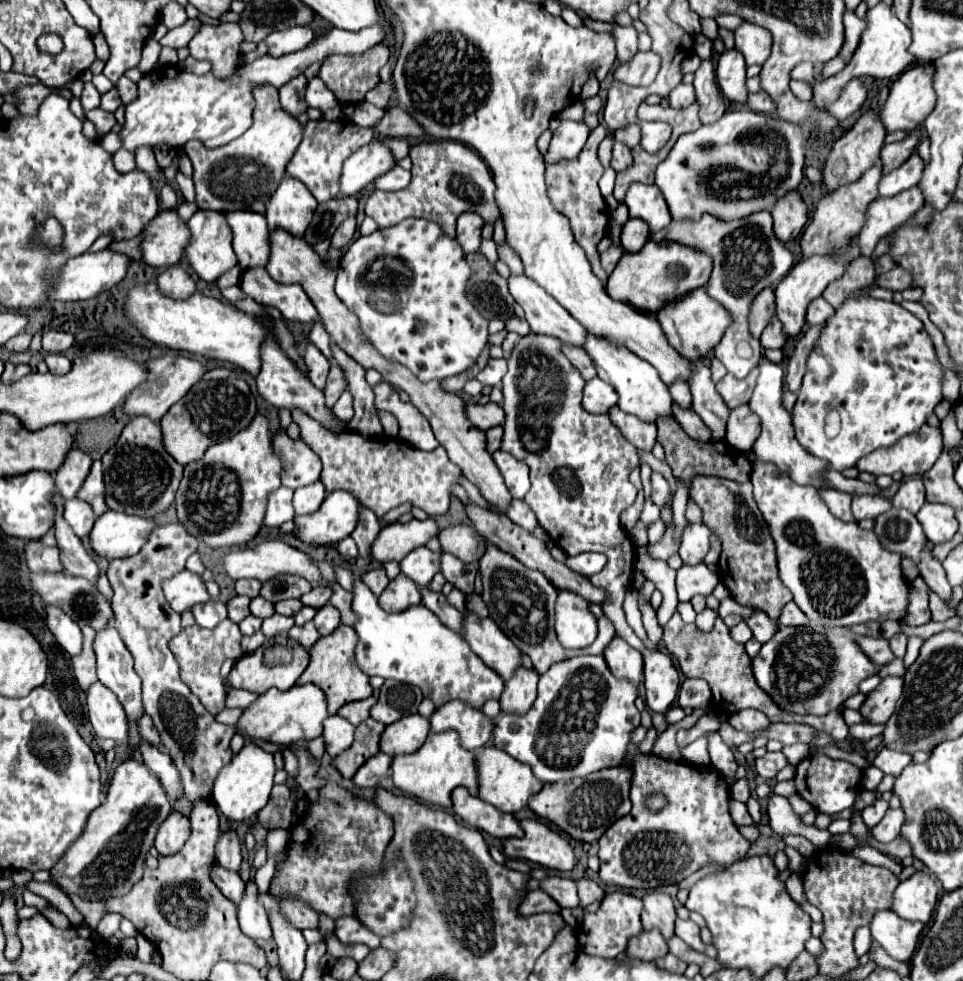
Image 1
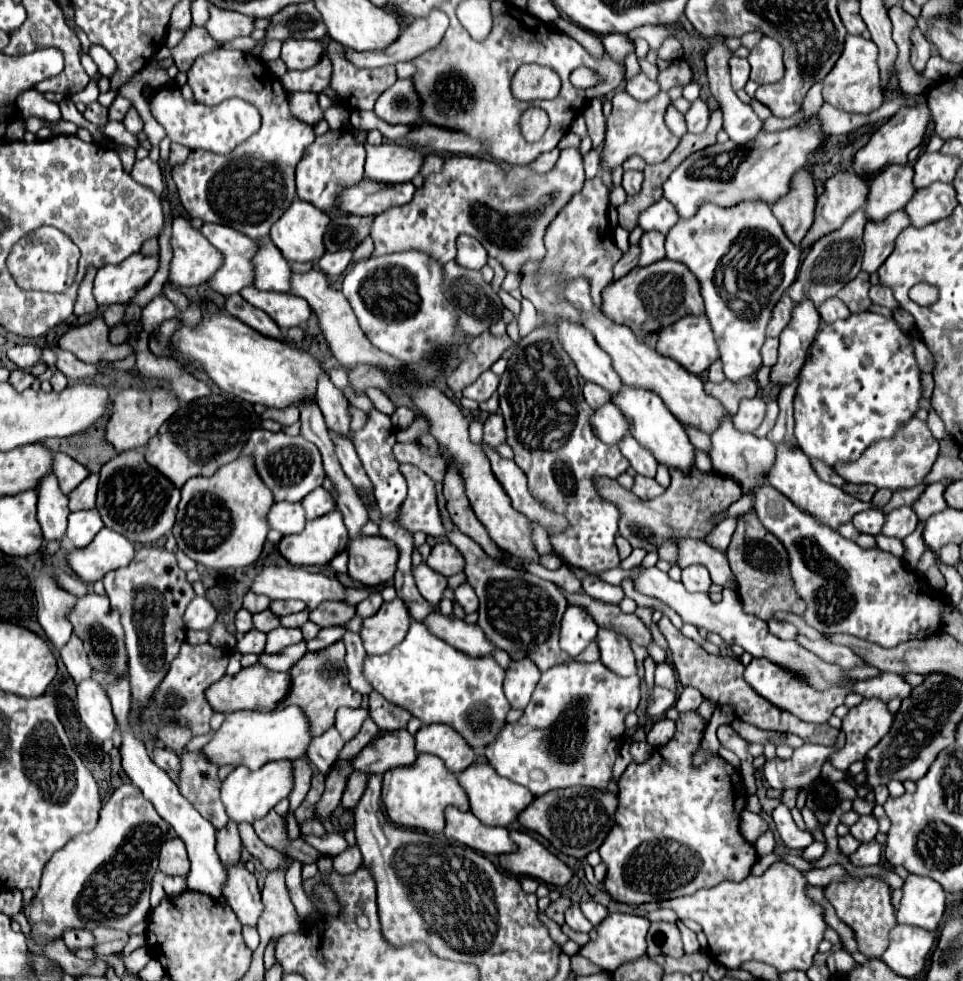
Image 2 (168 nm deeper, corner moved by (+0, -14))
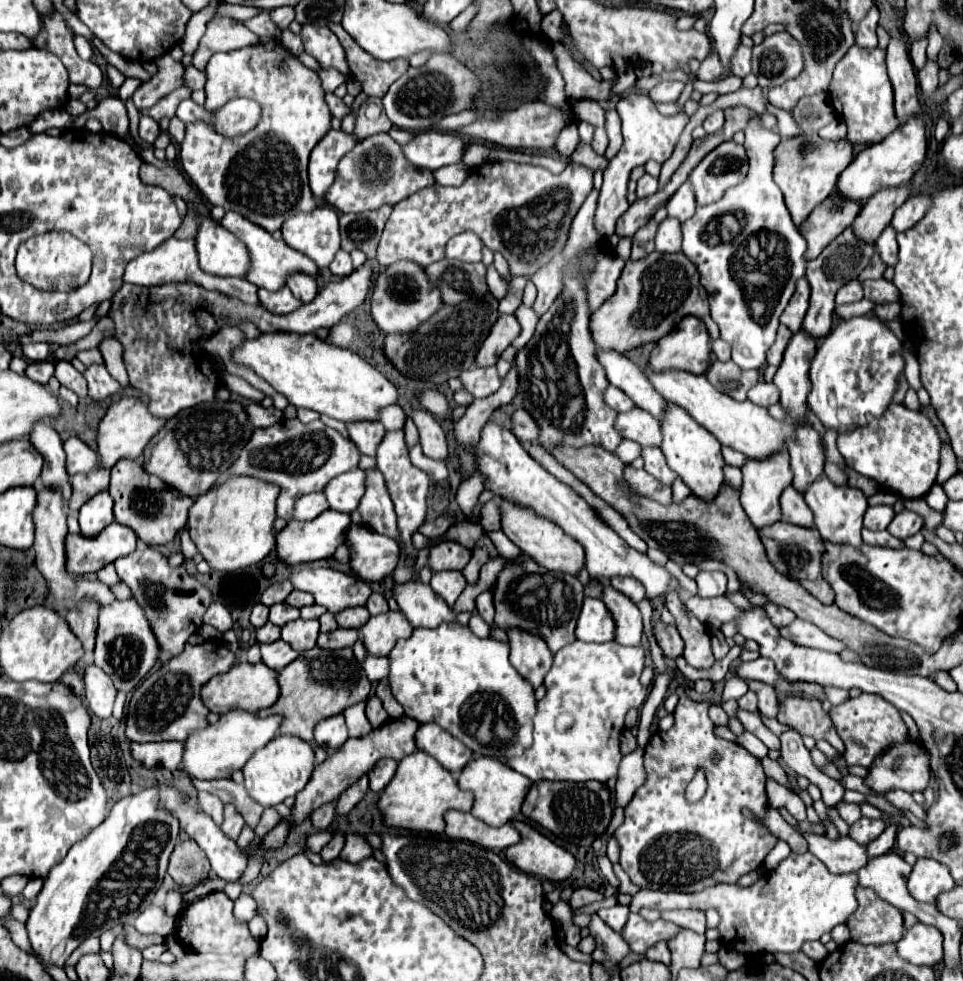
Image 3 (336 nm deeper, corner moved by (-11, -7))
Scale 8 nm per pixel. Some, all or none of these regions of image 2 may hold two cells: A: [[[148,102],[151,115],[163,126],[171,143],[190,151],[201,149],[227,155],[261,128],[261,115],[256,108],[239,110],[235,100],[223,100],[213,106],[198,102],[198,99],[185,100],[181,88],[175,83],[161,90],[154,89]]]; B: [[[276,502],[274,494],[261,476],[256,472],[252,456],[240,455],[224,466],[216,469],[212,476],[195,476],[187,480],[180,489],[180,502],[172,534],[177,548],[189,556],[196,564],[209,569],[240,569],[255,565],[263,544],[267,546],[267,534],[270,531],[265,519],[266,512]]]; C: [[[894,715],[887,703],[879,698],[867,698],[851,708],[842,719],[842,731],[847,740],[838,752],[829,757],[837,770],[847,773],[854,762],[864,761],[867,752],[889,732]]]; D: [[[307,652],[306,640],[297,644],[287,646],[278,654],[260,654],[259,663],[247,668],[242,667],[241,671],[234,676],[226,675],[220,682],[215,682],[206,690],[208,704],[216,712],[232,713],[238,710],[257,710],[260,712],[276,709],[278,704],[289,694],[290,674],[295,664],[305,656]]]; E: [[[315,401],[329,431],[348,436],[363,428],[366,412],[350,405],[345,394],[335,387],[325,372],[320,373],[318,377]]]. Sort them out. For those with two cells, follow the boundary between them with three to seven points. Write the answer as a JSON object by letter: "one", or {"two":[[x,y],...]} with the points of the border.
{"A":"one","B":"one","C":"one","D":{"two":[[259,663],[271,669],[288,672]]},"E":{"two":[[349,404],[347,414],[349,417],[349,431],[351,433]]}}

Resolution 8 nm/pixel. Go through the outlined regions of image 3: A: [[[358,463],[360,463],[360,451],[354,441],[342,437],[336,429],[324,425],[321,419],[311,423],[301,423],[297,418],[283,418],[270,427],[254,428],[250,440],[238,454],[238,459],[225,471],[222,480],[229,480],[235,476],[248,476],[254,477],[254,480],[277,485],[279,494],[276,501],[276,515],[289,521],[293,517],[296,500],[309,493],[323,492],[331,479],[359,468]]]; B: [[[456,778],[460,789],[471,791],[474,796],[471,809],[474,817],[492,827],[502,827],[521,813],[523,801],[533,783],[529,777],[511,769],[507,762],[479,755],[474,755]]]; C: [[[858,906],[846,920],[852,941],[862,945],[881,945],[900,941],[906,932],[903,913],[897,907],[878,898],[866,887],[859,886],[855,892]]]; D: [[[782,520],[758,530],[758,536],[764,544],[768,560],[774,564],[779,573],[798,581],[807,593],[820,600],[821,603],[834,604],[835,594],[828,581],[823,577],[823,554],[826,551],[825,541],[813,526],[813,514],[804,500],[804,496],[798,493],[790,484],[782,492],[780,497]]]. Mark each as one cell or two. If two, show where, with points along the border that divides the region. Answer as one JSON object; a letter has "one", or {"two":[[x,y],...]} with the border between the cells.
{"A":"one","B":"one","C":"one","D":{"two":[[782,520],[802,526],[813,526]]}}

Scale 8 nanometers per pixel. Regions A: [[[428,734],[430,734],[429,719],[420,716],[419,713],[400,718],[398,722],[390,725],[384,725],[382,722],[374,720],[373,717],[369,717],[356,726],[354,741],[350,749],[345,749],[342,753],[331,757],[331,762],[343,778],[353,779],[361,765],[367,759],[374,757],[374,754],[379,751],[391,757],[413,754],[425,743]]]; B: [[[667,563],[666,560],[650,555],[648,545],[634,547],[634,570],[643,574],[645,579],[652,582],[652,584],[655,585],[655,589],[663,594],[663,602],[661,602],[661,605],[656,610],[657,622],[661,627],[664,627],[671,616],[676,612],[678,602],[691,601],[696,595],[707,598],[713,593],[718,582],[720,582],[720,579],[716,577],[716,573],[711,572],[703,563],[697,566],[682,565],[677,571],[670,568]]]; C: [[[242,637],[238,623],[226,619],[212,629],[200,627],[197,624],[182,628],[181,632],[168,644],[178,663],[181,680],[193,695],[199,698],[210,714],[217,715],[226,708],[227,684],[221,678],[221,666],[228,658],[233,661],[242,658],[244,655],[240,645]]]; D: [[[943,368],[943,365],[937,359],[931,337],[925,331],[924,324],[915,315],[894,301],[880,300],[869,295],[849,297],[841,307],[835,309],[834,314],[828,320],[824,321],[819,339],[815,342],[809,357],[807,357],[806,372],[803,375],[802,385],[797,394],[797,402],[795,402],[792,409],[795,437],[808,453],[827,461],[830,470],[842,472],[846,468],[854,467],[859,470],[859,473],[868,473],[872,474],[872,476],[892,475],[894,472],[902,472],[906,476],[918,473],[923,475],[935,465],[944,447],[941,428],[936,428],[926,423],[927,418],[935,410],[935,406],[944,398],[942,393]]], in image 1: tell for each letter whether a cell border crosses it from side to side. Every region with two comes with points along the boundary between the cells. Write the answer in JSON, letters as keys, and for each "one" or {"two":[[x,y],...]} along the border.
{"A":{"two":[[385,725],[378,740],[380,750]]},"B":{"two":[[676,571],[675,590],[678,601]]},"C":"one","D":{"two":[[926,423],[914,432],[906,433],[890,446],[873,449],[854,466]]}}

